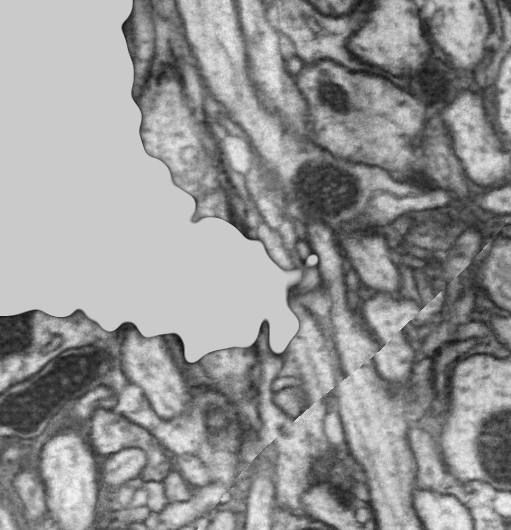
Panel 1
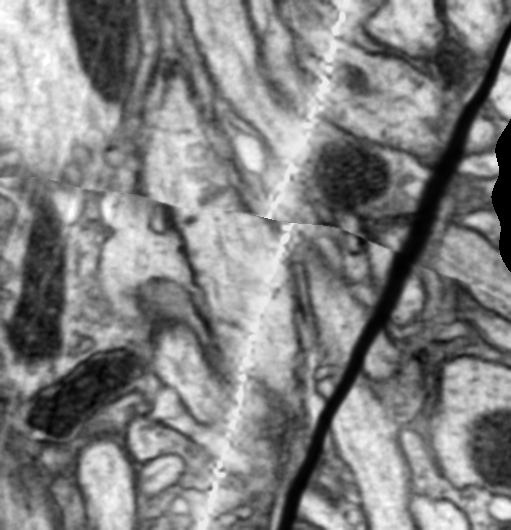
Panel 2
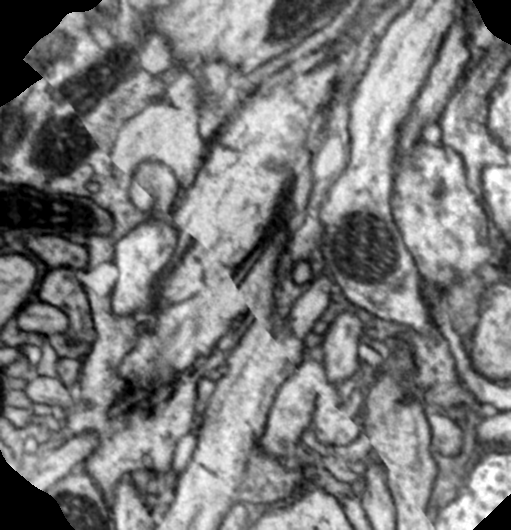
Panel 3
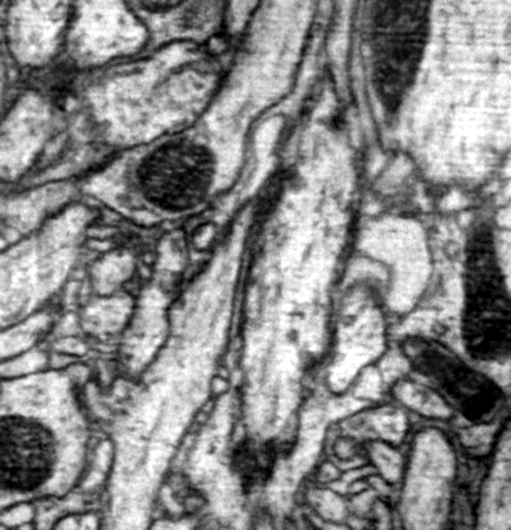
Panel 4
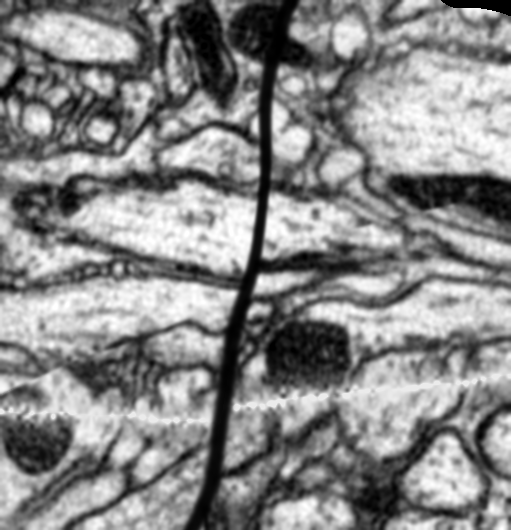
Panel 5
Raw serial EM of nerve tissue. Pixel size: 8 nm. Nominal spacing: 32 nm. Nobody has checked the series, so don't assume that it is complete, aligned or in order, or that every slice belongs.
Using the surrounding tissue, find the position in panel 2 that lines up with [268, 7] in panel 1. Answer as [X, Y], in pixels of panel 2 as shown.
[279, 6]

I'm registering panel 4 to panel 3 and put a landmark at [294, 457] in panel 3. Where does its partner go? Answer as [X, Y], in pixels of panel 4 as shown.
[106, 370]

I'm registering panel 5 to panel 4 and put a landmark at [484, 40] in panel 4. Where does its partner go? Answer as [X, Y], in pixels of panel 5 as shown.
[506, 122]

